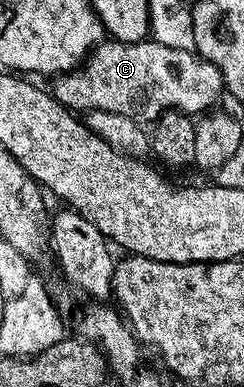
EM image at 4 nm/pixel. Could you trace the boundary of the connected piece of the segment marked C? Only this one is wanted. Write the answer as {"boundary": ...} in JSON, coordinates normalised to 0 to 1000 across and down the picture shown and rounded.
{"boundary":[[[451,101],[426,103],[373,129],[340,165],[287,189],[246,189],[221,202],[225,258],[295,287],[377,287],[459,292],[525,302],[574,318],[648,315],[652,305],[713,287],[734,297],[832,297],[869,279],[865,269],[918,238],[914,207],[873,173],[873,163],[832,155],[779,129],[725,129],[664,119],[648,106],[598,103],[561,111],[496,111]]]}

